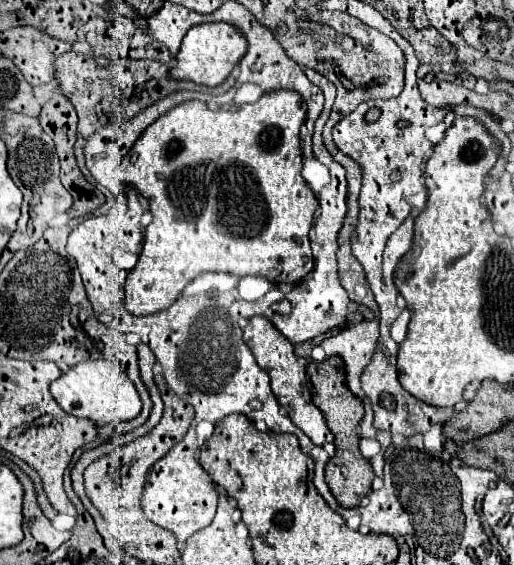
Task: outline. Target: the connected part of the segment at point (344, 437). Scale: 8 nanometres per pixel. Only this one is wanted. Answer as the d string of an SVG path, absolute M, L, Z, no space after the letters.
M327 358L323 362L309 362L307 366L307 378L313 384L315 406L323 412L325 422L335 436L335 456L325 466L325 482L335 496L335 500L343 508L355 508L359 506L361 498L371 492L371 482L375 478L373 468L369 460L365 460L359 452L359 438L355 434L355 426L363 418L363 404L357 396L351 396L345 380L343 380L343 362L339 358Z

